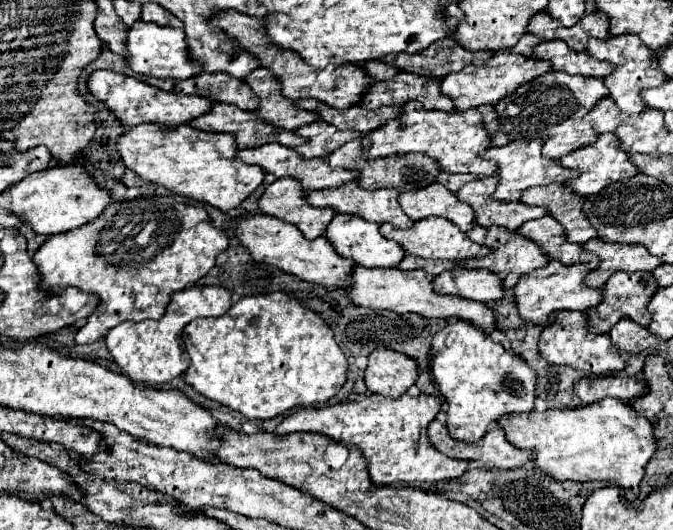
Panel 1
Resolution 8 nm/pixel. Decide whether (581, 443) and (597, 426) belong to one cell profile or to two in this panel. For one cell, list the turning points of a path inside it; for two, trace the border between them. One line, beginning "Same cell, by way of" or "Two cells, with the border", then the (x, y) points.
Same cell, by way of (587, 434)

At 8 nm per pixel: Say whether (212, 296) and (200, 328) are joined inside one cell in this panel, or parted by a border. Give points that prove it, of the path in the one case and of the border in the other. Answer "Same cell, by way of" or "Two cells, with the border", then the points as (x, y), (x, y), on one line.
Two cells, with the border (182, 375), (190, 365), (186, 349), (184, 348), (184, 340), (182, 340), (182, 332), (185, 325), (198, 318), (224, 315), (233, 303)

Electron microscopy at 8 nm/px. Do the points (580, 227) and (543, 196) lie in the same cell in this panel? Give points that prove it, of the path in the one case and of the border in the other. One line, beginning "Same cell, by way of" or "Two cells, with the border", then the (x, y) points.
Same cell, by way of (569, 225), (558, 202)

